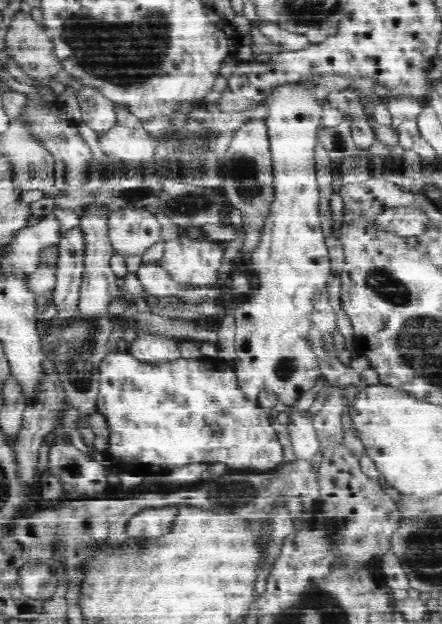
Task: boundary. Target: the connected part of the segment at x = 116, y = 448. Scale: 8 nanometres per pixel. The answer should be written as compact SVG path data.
M110 349L109 354L104 358L101 365L101 382L99 389L98 401L96 408L104 412L108 416L109 433L105 440L105 448L100 452L100 459L105 462L112 462L109 466L114 466L118 470L126 470L126 472L138 472L140 476L146 474L164 474L168 470L136 470L136 468L148 468L148 464L186 464L190 462L200 462L204 456L210 458L210 462L222 462L226 466L236 470L254 470L254 472L262 472L262 470L270 470L276 465L283 462L282 460L282 444L278 441L276 428L272 426L271 418L269 418L266 409L263 409L257 402L248 400L244 392L240 389L235 370L226 364L216 364L214 357L202 357L199 359L184 359L180 361L156 365L155 363L146 363L136 359L129 351L118 352Z

